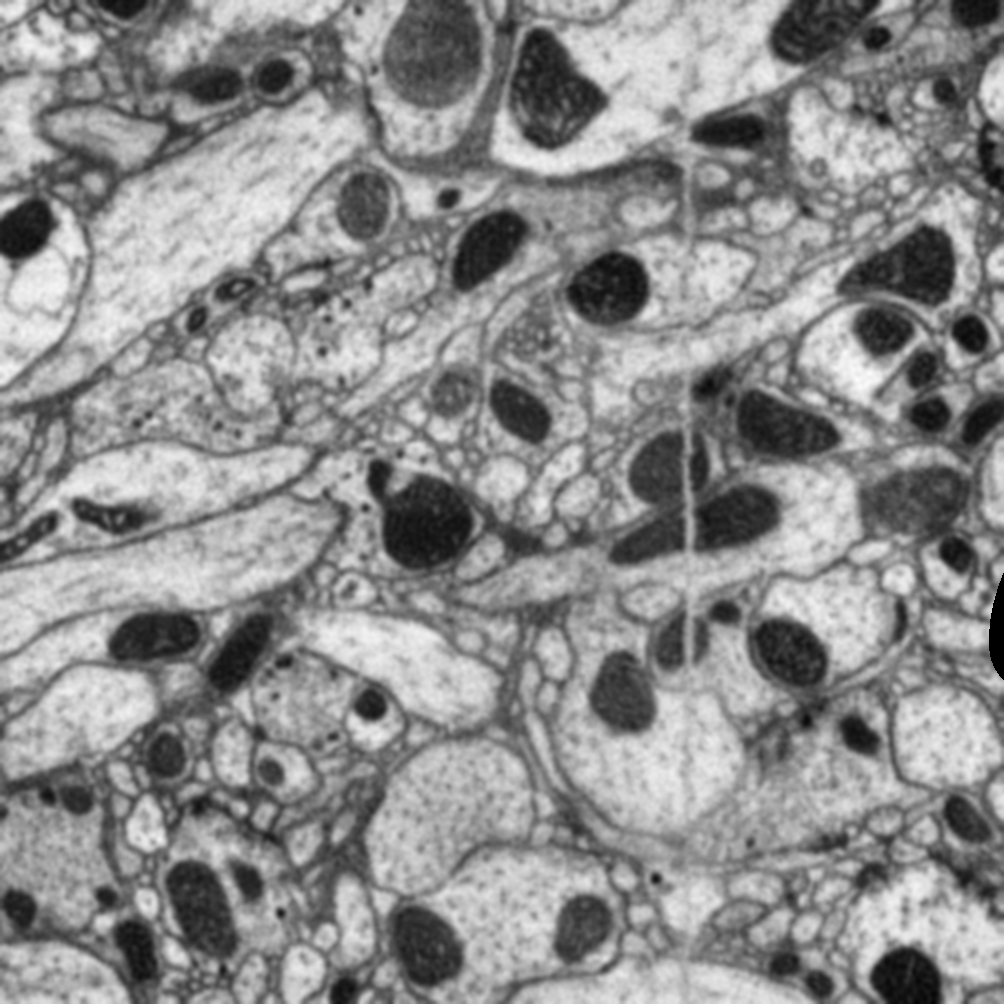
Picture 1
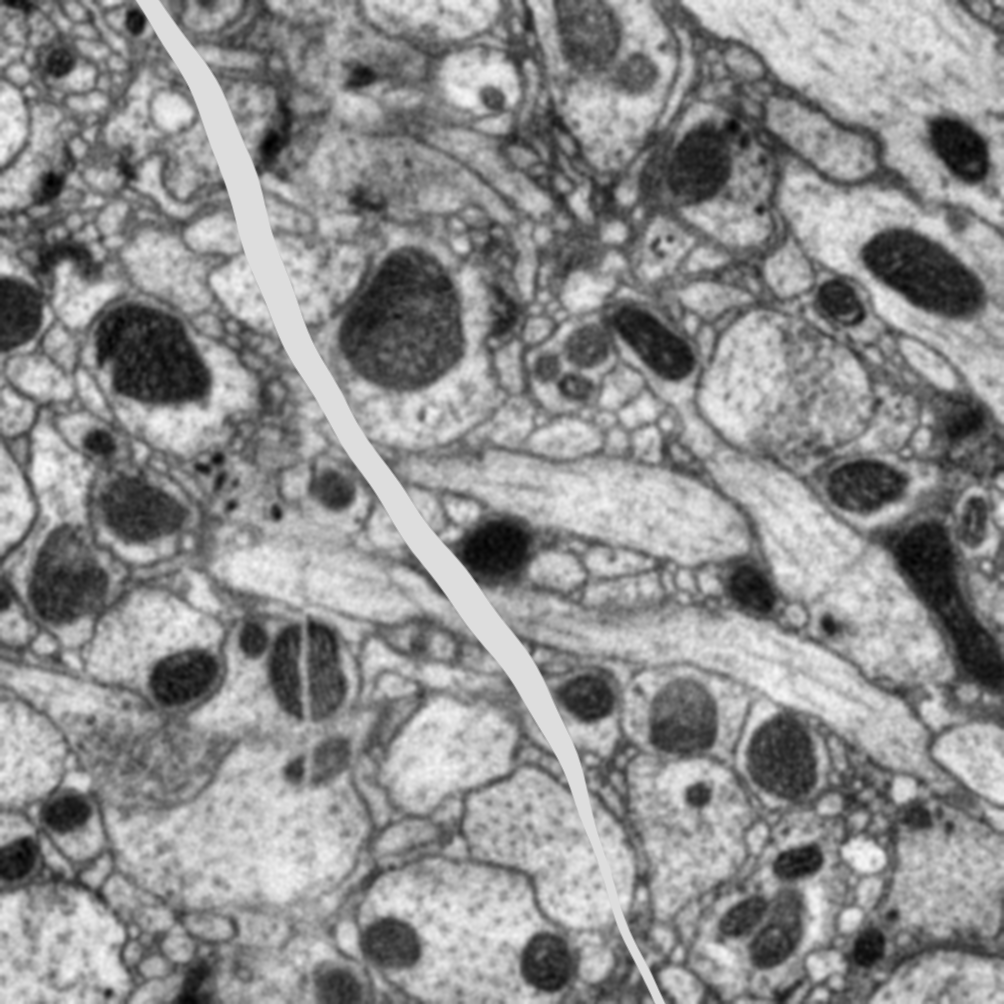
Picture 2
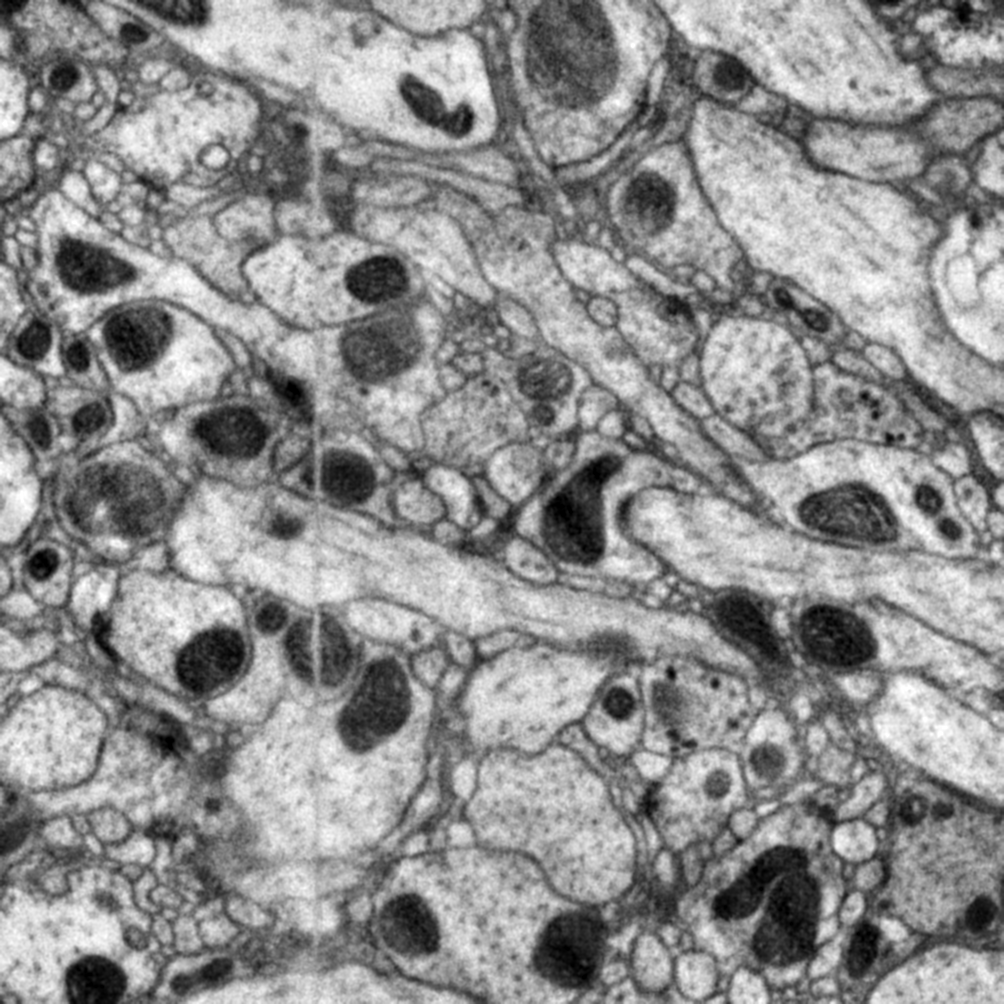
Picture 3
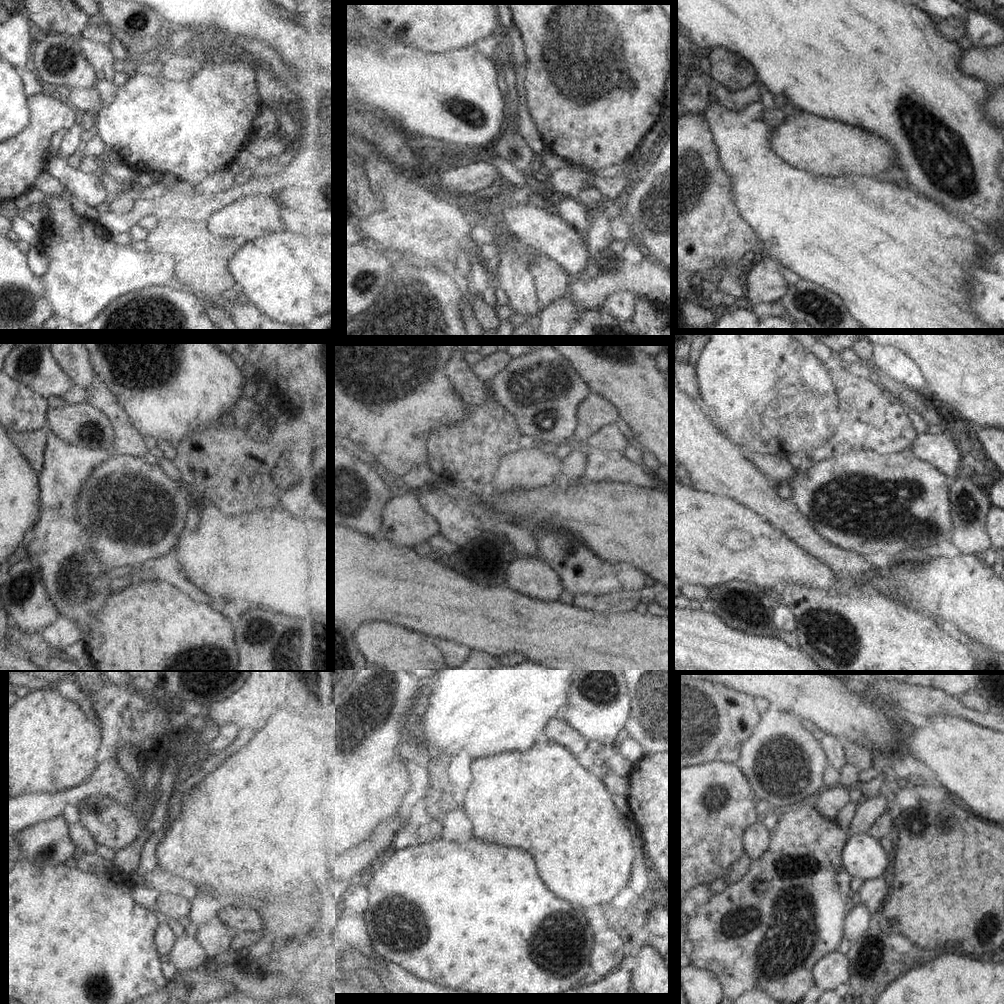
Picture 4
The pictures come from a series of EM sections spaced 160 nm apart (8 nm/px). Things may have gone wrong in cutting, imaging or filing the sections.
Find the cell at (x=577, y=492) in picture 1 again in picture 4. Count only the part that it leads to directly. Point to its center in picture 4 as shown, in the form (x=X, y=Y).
(x=406, y=523)

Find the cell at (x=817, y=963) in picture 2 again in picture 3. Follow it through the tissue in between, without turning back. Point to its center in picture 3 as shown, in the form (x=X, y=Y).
(x=828, y=961)

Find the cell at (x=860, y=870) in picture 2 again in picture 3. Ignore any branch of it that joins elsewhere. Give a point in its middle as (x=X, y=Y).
(x=856, y=841)

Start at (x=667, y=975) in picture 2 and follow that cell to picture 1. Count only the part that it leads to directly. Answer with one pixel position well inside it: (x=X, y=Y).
(x=301, y=970)

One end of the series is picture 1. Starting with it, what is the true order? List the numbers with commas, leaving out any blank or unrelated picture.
1, 3, 4, 2

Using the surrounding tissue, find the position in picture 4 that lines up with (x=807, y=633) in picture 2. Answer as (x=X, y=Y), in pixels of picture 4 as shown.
(x=798, y=641)

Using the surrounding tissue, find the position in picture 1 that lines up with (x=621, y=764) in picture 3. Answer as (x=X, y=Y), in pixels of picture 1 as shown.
(x=382, y=764)

